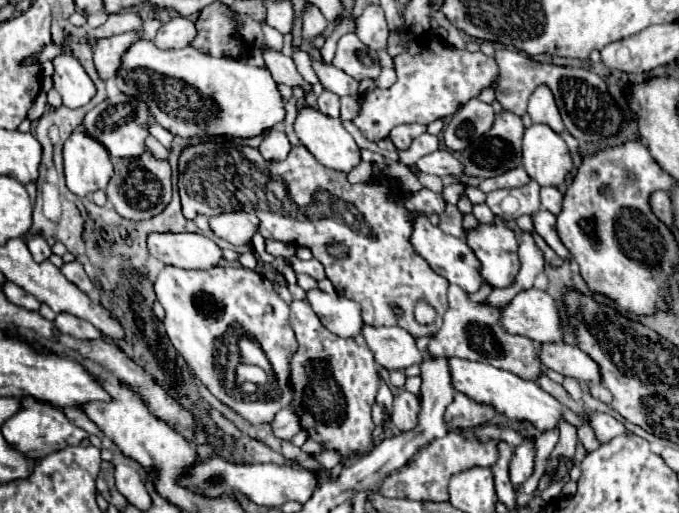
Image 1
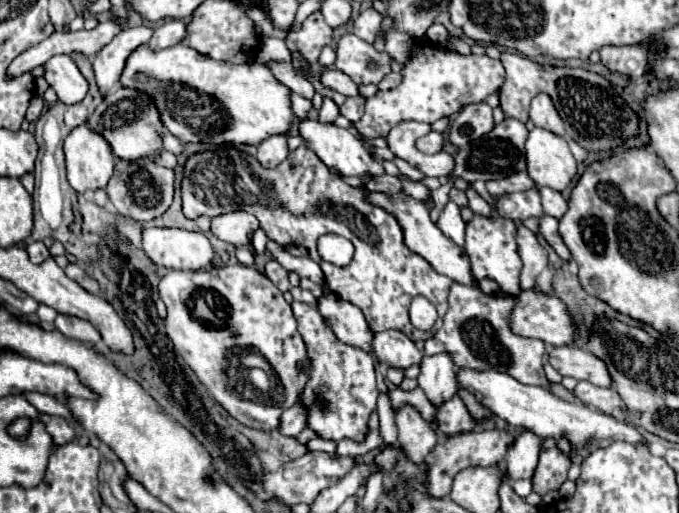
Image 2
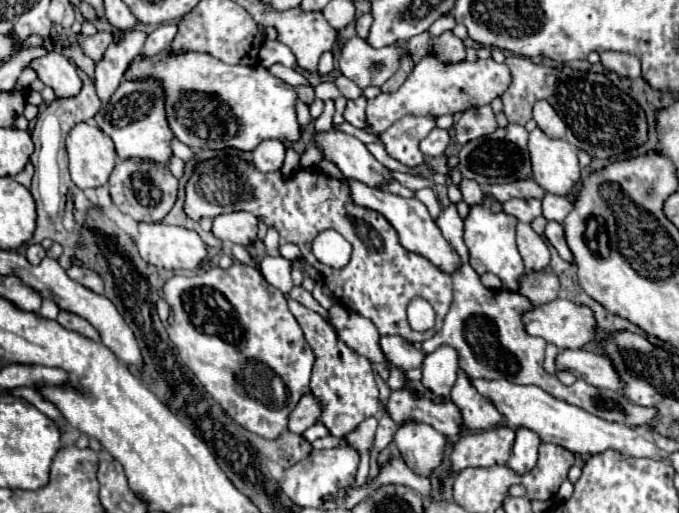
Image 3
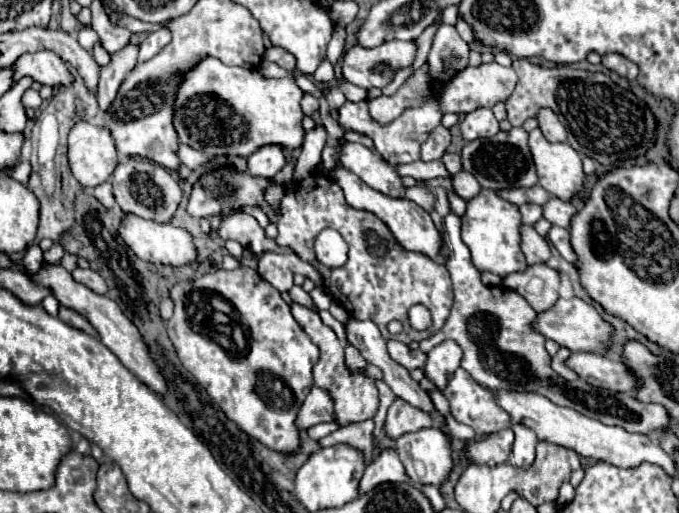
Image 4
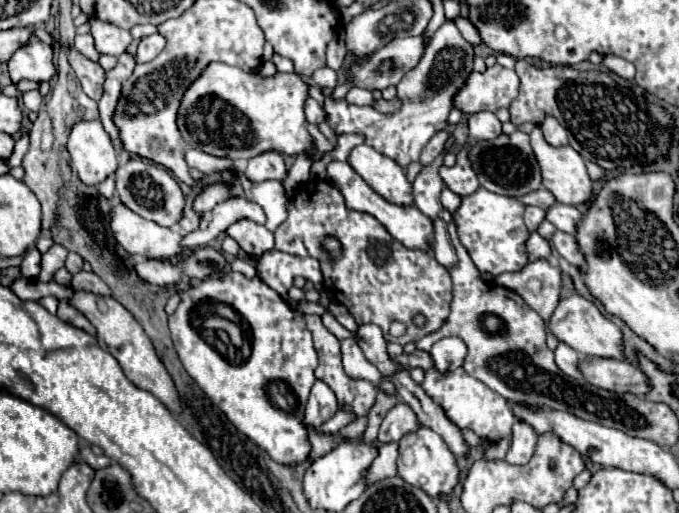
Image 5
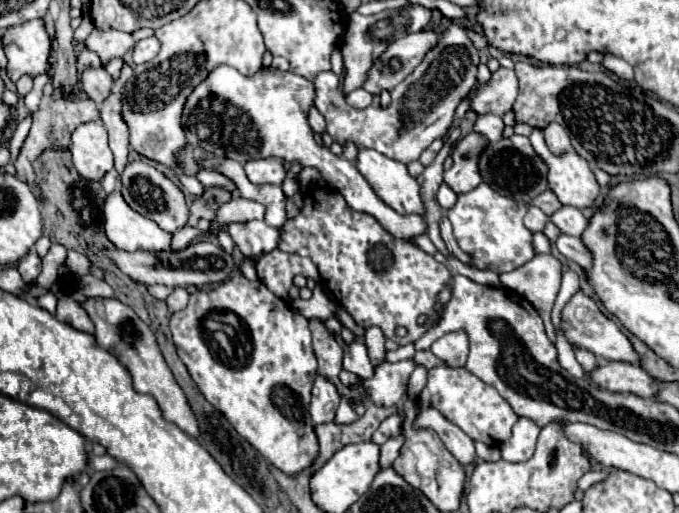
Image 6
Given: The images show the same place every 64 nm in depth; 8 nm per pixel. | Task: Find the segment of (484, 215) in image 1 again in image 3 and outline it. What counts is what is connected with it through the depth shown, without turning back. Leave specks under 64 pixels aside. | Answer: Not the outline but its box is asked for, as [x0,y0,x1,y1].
[460,178,484,206]

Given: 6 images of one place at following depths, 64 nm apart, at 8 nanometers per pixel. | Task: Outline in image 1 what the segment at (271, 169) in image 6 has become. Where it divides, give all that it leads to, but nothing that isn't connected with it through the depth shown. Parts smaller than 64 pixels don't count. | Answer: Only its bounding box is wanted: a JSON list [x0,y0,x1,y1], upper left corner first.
[260,130,290,162]

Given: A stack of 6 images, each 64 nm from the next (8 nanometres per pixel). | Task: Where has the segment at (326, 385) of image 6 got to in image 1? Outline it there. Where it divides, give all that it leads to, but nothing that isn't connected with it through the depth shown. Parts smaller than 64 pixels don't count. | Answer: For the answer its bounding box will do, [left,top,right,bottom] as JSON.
[272,408,300,440]

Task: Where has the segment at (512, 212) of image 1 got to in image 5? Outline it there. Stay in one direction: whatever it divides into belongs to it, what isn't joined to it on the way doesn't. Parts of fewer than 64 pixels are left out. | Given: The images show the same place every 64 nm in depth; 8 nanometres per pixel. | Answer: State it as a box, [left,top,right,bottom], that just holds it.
[524,206,546,232]

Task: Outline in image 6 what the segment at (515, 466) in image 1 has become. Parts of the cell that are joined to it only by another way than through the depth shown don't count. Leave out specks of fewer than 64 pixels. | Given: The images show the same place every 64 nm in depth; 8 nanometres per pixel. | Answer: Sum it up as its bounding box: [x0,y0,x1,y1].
[500,418,540,462]

